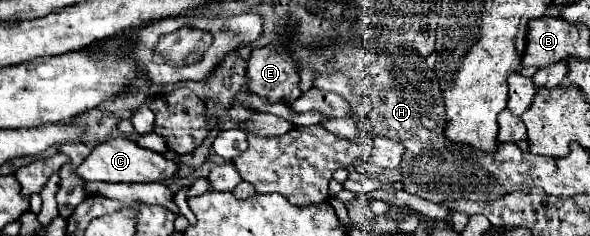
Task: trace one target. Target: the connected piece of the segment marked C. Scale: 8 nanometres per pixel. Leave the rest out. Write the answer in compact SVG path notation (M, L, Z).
M112 138L98 144L90 152L90 156L82 162L82 166L78 166L78 174L88 182L128 182L128 184L166 182L178 174L178 164L154 150L140 148L128 138Z

